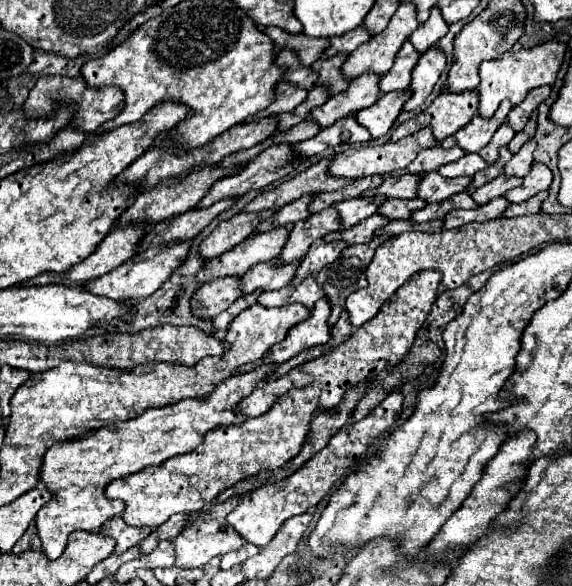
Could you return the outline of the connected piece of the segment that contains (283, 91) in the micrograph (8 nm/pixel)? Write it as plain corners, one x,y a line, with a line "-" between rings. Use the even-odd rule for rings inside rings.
280,80
278,86
276,86
276,100
266,110
262,110
260,114
254,114
248,120
252,122
252,120
260,120
260,118
266,118
266,116
272,116
272,114
292,112
298,104
302,104
306,100
306,96
308,96
308,90
296,86
288,80

